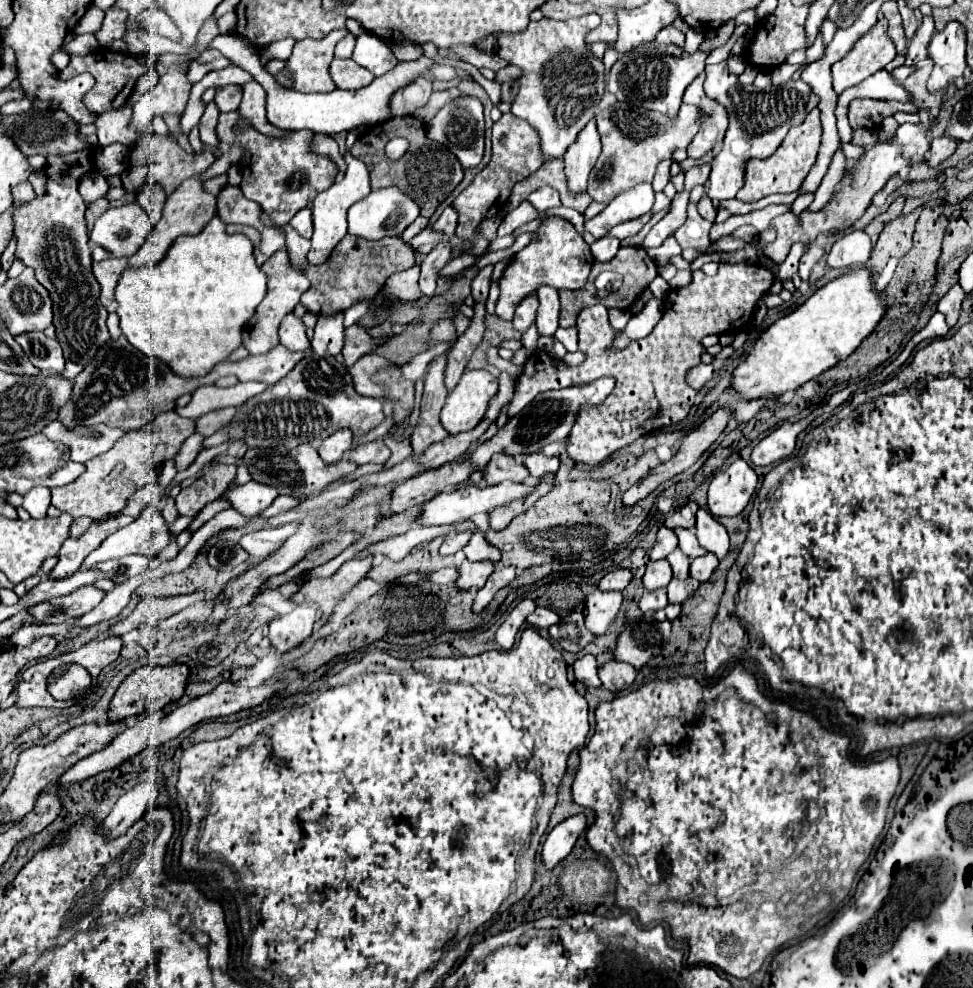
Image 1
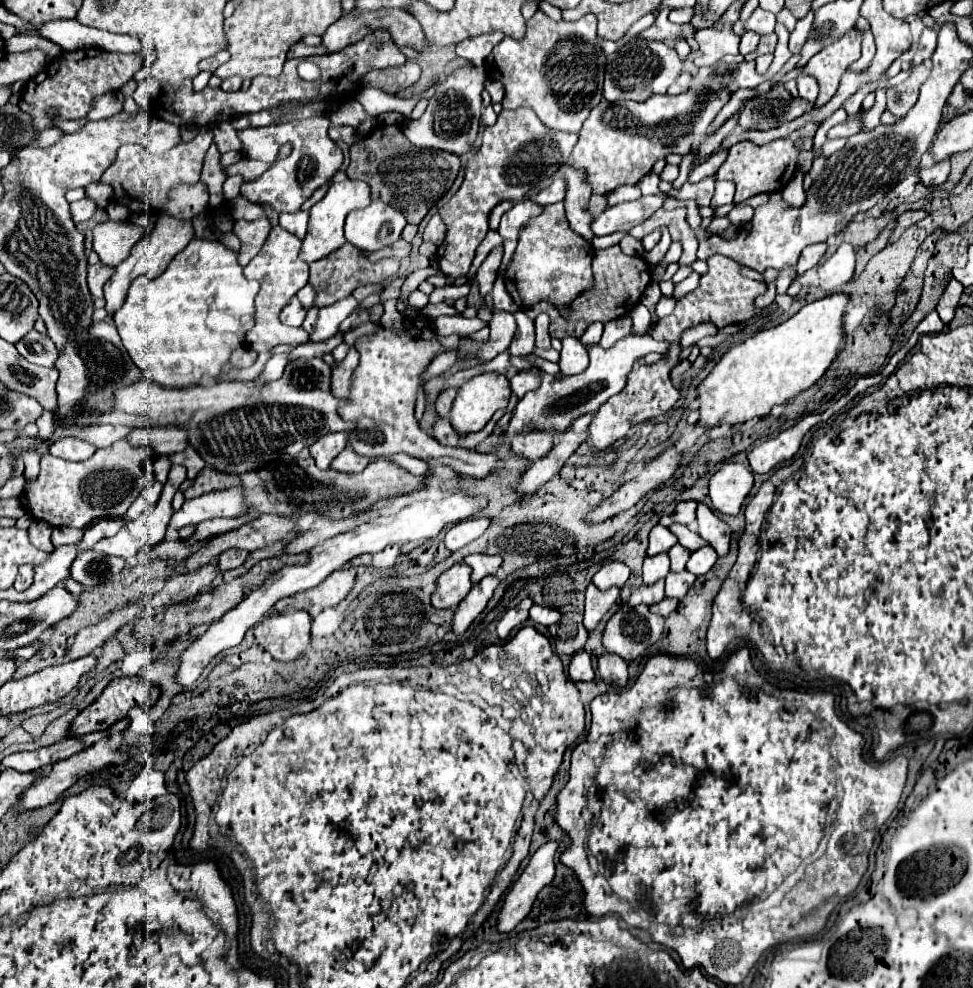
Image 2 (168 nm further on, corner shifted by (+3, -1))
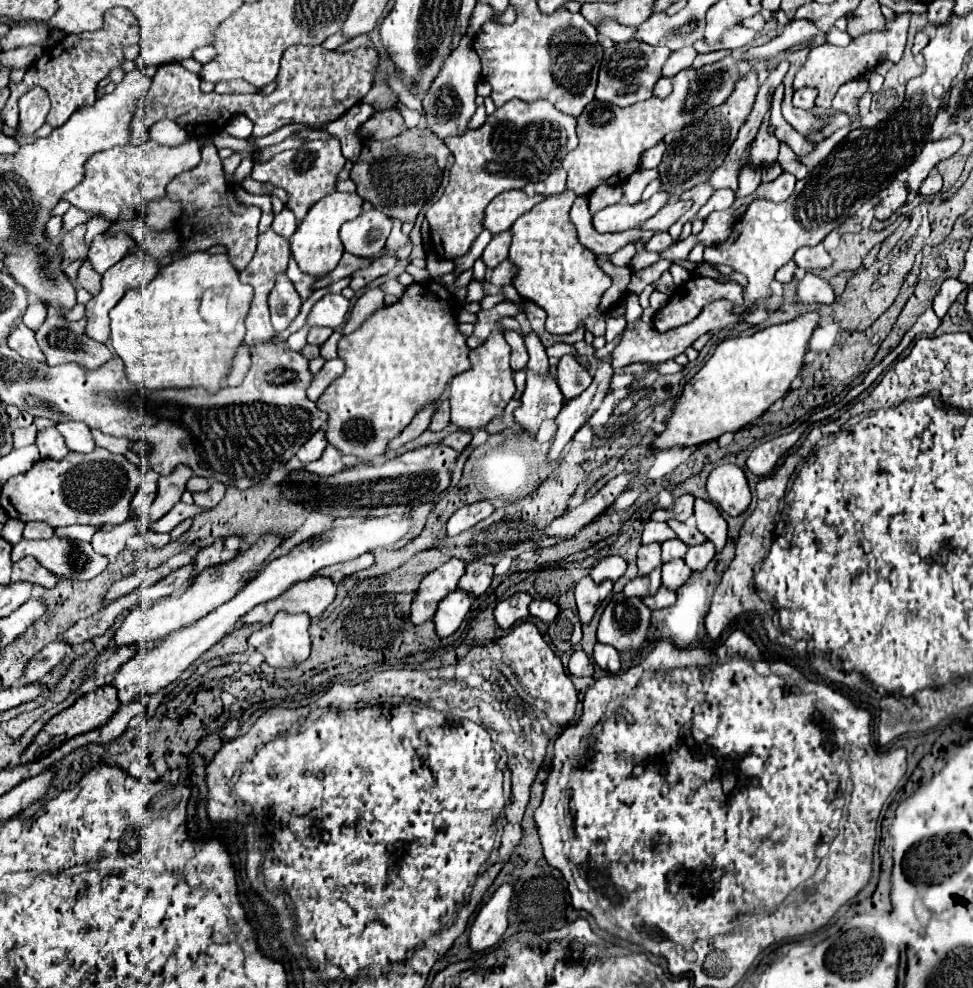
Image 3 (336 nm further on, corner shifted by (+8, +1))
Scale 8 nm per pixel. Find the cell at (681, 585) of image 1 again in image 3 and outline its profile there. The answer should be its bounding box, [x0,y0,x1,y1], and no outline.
[662,559,692,591]

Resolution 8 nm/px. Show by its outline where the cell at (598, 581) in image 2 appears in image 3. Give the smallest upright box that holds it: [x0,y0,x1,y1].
[590,557,626,583]

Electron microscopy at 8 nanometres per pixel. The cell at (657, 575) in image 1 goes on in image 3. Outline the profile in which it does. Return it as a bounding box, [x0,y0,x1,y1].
[638,543,662,575]

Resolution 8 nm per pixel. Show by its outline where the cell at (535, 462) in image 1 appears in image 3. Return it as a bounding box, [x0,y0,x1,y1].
[514,333,564,435]

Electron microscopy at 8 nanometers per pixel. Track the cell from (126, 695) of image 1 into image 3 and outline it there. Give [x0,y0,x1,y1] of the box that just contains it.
[20,685,120,763]

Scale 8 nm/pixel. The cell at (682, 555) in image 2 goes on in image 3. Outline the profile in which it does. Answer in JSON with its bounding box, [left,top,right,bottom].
[662,539,686,563]

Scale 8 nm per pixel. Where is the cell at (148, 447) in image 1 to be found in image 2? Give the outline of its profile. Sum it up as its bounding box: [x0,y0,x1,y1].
[23,439,153,529]

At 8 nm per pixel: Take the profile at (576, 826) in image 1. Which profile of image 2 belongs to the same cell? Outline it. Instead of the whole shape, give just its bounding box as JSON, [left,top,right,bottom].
[497,841,561,933]

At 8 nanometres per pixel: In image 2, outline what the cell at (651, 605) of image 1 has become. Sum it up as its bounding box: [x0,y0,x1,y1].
[629,579,665,607]

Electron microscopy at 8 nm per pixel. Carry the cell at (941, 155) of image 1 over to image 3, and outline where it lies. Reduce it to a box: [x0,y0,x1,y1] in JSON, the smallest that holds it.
[920,171,942,195]

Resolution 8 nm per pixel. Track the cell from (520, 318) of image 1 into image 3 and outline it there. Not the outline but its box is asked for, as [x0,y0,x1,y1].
[506,331,528,371]

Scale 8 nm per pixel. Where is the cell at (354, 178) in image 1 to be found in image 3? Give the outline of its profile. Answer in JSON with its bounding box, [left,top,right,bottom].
[290,193,362,277]

